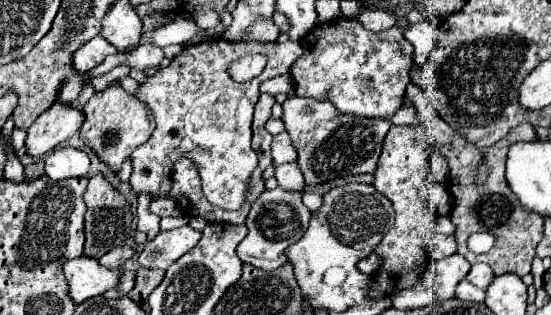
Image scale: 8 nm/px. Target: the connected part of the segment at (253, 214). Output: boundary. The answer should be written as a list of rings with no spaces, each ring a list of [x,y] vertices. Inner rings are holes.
[[[276,187],[276,189],[266,189],[250,205],[250,213],[246,217],[248,235],[236,249],[242,263],[250,263],[262,271],[272,271],[286,263],[284,251],[306,233],[312,215],[308,207],[302,203],[302,195],[304,191],[286,191],[282,187]]]

